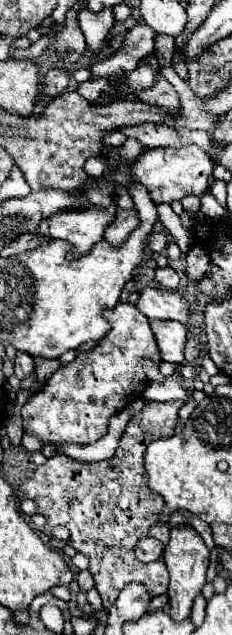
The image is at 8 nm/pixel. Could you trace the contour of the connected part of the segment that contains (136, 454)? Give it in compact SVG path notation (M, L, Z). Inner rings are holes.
M148 401L138 413L134 413L132 421L128 421L120 445L110 459L80 463L58 453L44 465L36 467L34 475L24 481L16 493L18 499L32 499L36 503L38 515L46 517L42 533L48 537L56 525L68 527L70 539L66 545L72 545L78 553L88 557L88 571L94 577L94 587L98 589L106 609L112 607L118 593L128 583L144 585L152 597L162 595L168 589L166 563L162 559L152 563L138 561L134 545L138 539L148 537L148 529L160 521L164 507L164 501L148 489L144 451L148 443L174 435L182 405L184 401Z

